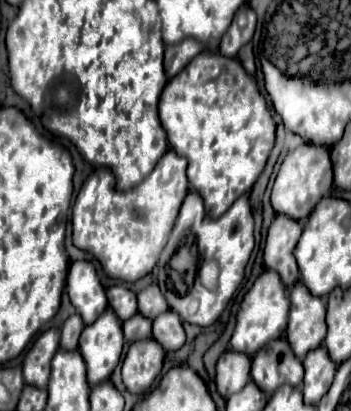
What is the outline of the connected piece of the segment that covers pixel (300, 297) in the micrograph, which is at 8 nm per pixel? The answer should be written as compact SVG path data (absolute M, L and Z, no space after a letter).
M297 282L289 294L289 326L287 340L297 358L305 358L313 346L321 346L325 338L325 298L313 298L303 282Z

